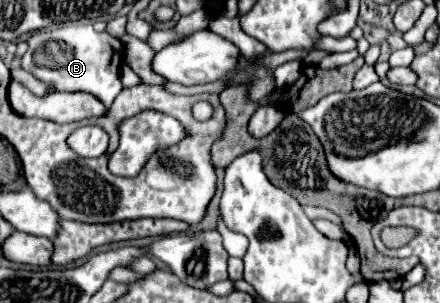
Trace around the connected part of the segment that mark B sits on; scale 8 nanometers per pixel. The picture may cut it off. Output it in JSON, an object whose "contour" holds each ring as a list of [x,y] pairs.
{"contour":[[[62,24],[56,32],[34,32],[28,40],[28,50],[22,56],[22,68],[40,80],[54,82],[58,90],[90,92],[104,100],[108,108],[120,94],[120,64],[124,58],[124,44],[108,32],[96,32],[90,24]]]}

